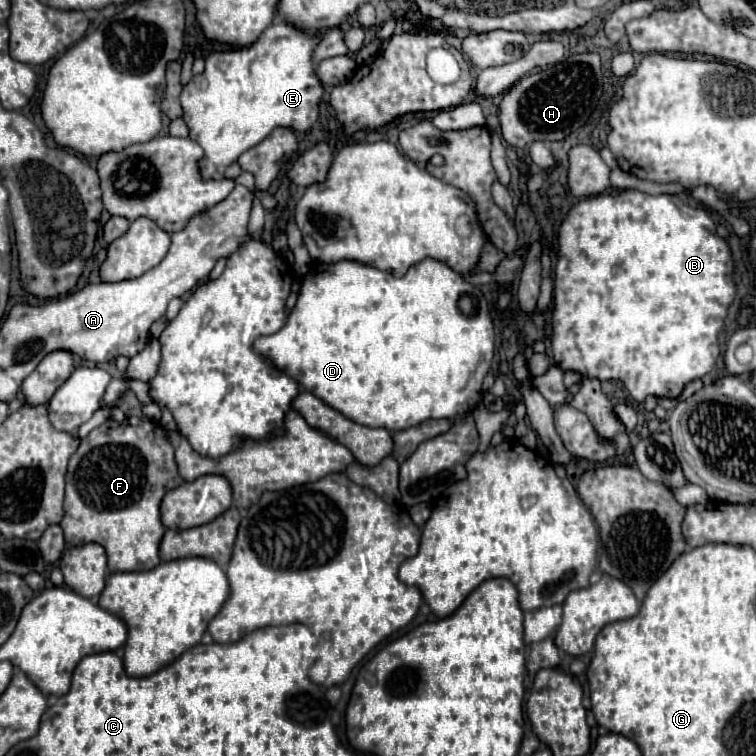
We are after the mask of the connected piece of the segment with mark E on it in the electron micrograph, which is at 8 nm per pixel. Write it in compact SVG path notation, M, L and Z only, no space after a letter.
M278 19L250 47L216 51L206 59L204 73L194 75L180 95L184 121L190 129L190 139L200 143L200 147L204 149L202 175L206 175L206 179L224 179L226 167L234 163L242 155L242 151L248 151L250 147L266 139L276 127L308 131L314 125L324 95L324 87L316 75L316 63L312 61L312 53L316 51L320 41L322 35L310 35L296 25Z

